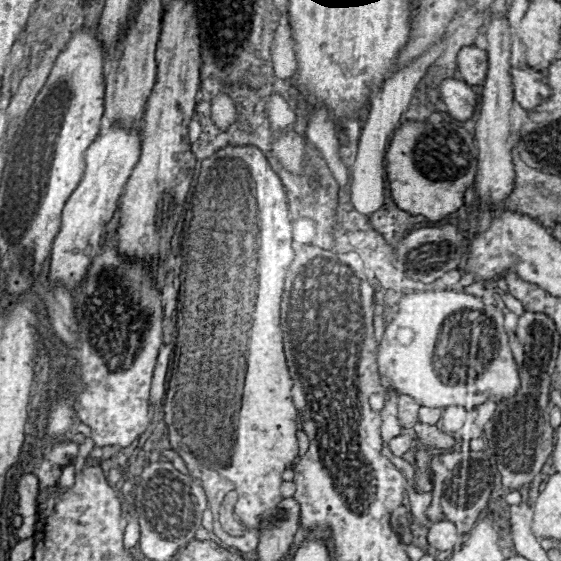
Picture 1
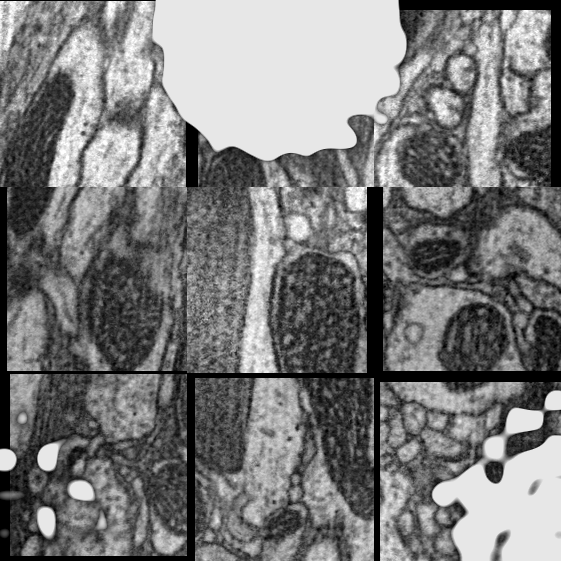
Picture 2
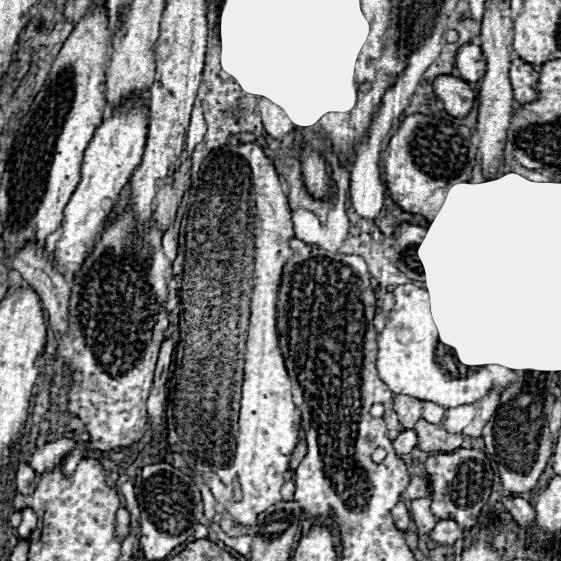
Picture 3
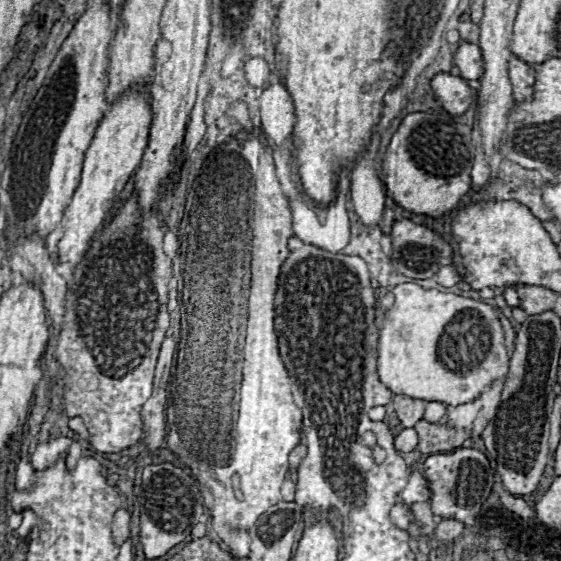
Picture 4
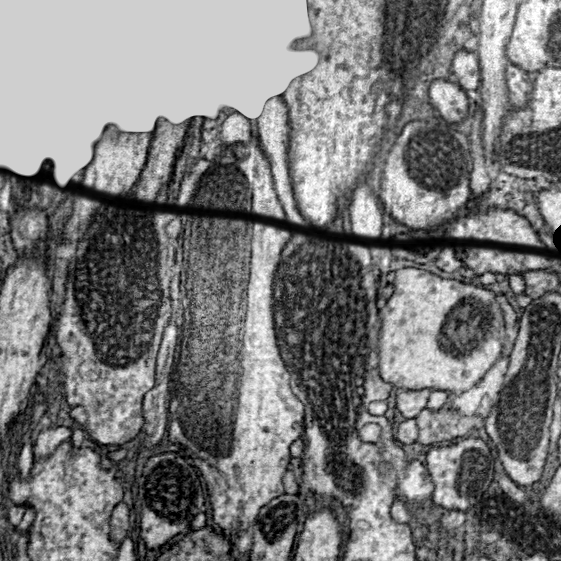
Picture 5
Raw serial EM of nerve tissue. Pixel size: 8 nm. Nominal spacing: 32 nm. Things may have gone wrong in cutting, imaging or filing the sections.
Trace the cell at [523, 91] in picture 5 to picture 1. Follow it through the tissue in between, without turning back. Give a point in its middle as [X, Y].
[530, 88]

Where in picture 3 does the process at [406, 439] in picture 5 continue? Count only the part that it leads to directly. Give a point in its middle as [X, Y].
[407, 442]

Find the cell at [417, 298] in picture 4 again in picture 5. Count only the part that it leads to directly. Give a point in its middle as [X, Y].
[413, 319]

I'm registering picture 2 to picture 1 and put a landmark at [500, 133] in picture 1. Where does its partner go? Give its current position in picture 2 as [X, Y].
[490, 142]

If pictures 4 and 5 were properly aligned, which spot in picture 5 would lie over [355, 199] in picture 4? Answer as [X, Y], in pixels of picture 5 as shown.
[352, 217]

